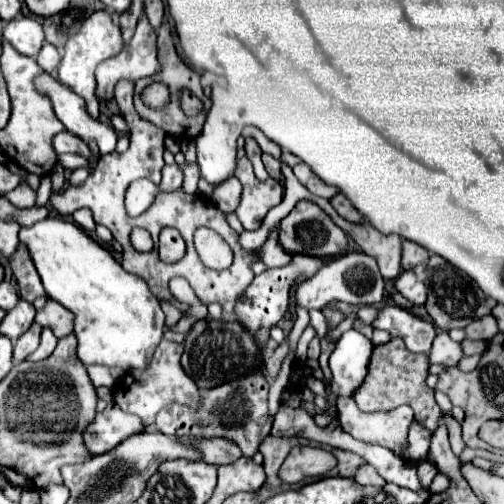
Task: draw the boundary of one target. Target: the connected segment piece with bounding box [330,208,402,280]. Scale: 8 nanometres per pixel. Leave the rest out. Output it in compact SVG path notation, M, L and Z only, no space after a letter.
M330 208L330 218L346 232L352 236L352 240L366 252L368 256L376 258L380 272L386 280L394 280L400 274L400 258L402 258L402 238L396 234L384 236L376 228L372 228L370 222L354 224L344 218L340 218L332 208Z

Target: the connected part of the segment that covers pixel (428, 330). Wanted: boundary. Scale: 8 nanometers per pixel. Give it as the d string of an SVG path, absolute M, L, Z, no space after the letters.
M400 306L380 308L372 326L378 330L386 330L392 336L400 336L406 348L410 348L410 352L414 354L420 354L420 352L428 354L436 338L436 326L432 322L422 320Z

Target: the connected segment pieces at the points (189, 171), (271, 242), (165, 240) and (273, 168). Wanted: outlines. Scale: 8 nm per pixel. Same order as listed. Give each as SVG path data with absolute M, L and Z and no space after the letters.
M190 164L190 166L184 170L184 184L182 184L182 190L188 192L188 194L196 194L198 178L200 178L200 168L198 168L196 164Z
M272 230L270 238L266 240L266 244L258 252L262 252L262 262L264 264L276 262L278 266L286 266L292 260L292 254L284 252L284 248L278 244L278 230Z
M164 228L160 232L158 250L160 250L160 260L162 262L178 262L180 256L184 256L184 252L186 252L186 244L184 244L178 230Z
M262 154L262 162L266 166L266 172L274 178L274 180L282 180L282 172L280 172L280 162L270 156L270 154Z

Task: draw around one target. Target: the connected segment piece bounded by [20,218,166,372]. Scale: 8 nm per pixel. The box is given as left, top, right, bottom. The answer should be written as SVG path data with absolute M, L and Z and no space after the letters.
M46 218L30 228L22 228L20 242L24 242L30 250L30 256L42 278L46 294L74 314L74 334L78 338L78 358L82 360L84 366L100 364L100 366L120 368L120 370L128 372L128 370L144 370L150 364L152 352L162 338L162 330L160 330L160 336L156 336L156 326L160 322L160 328L162 328L166 318L158 304L158 298L150 292L148 284L142 278L126 272L112 258L112 254L108 250L104 250L98 242L94 242L90 236L86 236L76 224L60 220L60 218Z

